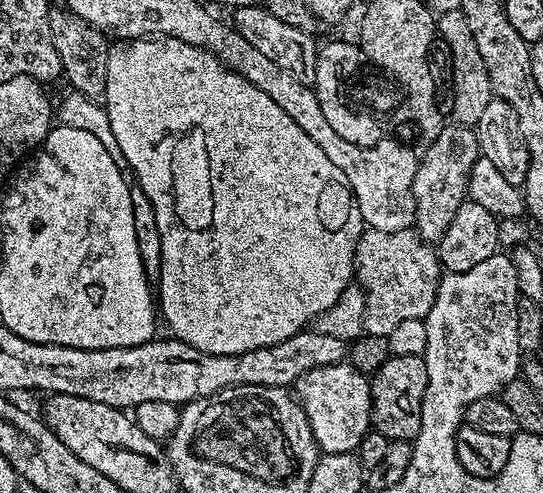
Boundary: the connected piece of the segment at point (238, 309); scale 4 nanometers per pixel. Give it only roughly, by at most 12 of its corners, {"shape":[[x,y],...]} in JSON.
{"shape":[[115,42],[105,109],[192,349],[356,275],[344,173],[252,81]]}

